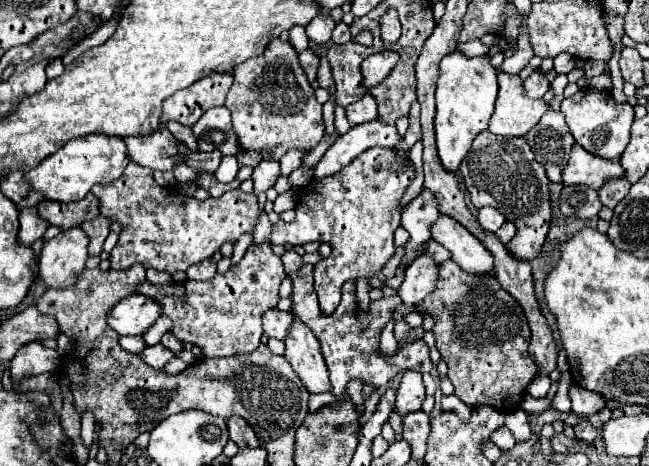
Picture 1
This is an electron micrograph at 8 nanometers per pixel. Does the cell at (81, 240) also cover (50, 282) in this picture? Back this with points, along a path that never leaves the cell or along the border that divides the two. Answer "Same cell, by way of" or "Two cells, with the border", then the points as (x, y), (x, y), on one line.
Same cell, by way of (62, 274)

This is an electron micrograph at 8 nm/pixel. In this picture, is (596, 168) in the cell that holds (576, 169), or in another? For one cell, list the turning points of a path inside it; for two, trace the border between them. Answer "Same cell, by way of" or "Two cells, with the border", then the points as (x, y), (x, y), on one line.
Same cell, by way of (586, 169)

